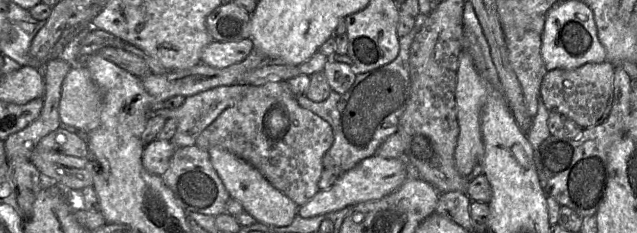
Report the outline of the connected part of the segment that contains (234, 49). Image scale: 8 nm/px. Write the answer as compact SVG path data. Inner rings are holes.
M252 39L233 42L211 41L201 53L202 64L225 68L243 61L254 49Z

